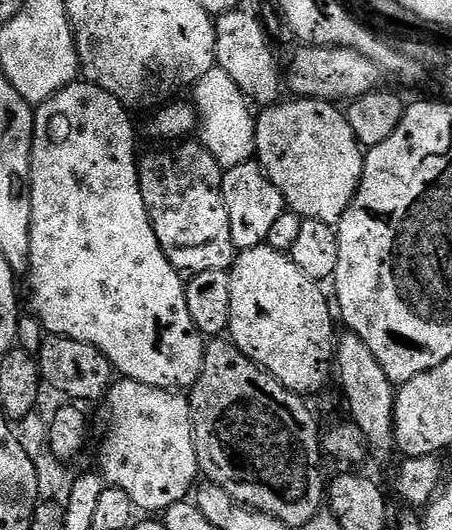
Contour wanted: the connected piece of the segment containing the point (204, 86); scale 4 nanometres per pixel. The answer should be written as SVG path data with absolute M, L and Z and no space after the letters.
M226 67L211 68L202 79L195 82L193 92L196 105L194 108L201 122L201 133L203 129L202 140L207 148L224 158L225 156L235 157L231 159L250 158L251 148L255 145L255 133L257 134L257 117L256 114L251 114L252 106L230 70Z

